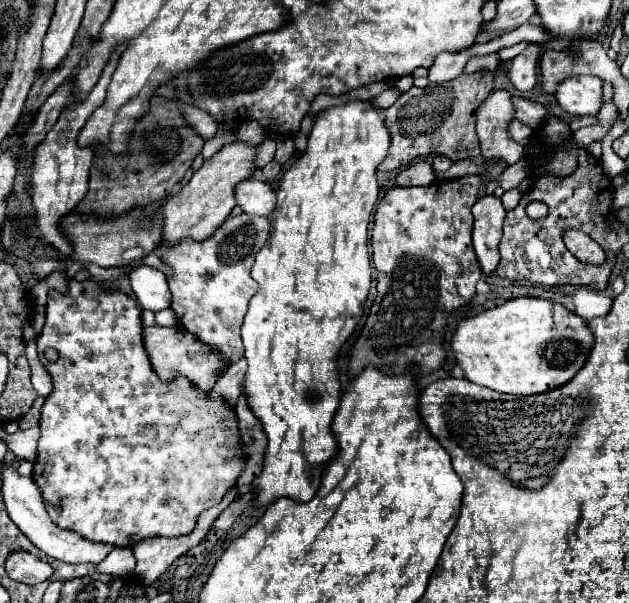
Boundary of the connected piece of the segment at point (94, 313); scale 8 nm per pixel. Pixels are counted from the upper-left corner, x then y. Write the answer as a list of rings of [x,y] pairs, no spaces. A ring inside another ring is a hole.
[[[68,281],[68,291],[60,293],[56,289],[48,291],[48,303],[46,303],[46,323],[42,329],[42,335],[38,337],[38,355],[46,371],[52,375],[52,393],[46,397],[42,405],[42,419],[40,419],[40,443],[38,443],[38,457],[36,457],[36,485],[42,491],[46,511],[50,519],[66,527],[70,531],[80,533],[82,537],[90,541],[100,541],[100,543],[110,543],[116,547],[134,547],[142,539],[148,537],[178,537],[178,535],[188,535],[192,533],[198,517],[202,511],[210,509],[212,505],[220,503],[222,497],[232,489],[246,469],[246,455],[240,443],[240,431],[238,431],[238,419],[234,409],[228,405],[226,399],[214,397],[210,399],[204,391],[200,391],[194,383],[190,383],[184,375],[176,375],[176,379],[162,381],[154,369],[150,367],[148,353],[144,349],[140,329],[142,321],[136,317],[140,313],[140,307],[124,293],[112,291],[112,289],[100,289],[98,283],[94,281]],[[54,347],[58,351],[58,361],[50,363],[44,359],[44,349]]]

